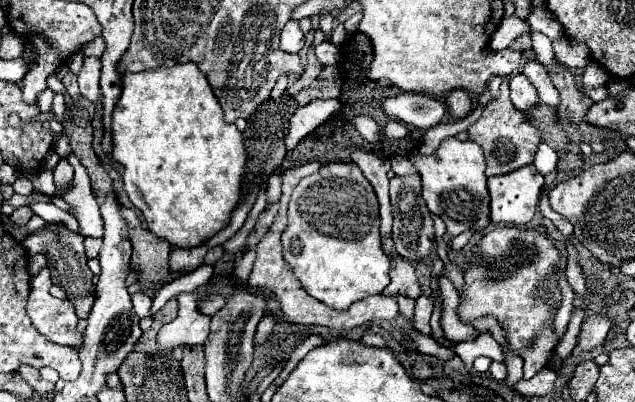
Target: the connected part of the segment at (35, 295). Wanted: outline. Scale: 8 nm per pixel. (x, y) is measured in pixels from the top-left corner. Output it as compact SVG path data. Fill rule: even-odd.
M44 267L31 282L27 299L27 314L33 326L55 344L71 346L79 350L81 334L77 332L77 314L69 300L59 300L49 294L51 276L49 268Z

